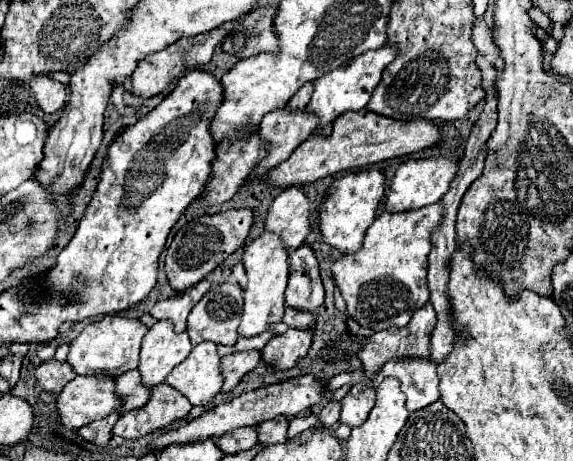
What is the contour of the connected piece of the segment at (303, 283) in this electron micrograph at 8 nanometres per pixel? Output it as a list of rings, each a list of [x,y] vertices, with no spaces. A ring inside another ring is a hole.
[[[290,269],[286,287],[286,305],[294,309],[310,307],[310,277],[304,269]]]

